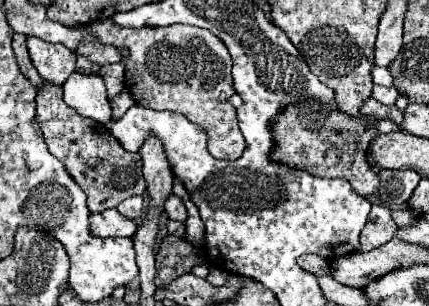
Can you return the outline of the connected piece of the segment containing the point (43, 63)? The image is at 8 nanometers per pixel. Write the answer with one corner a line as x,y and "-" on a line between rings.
30,36
28,52
42,80
64,84
66,78
76,70
76,54
64,44
50,44
46,40

